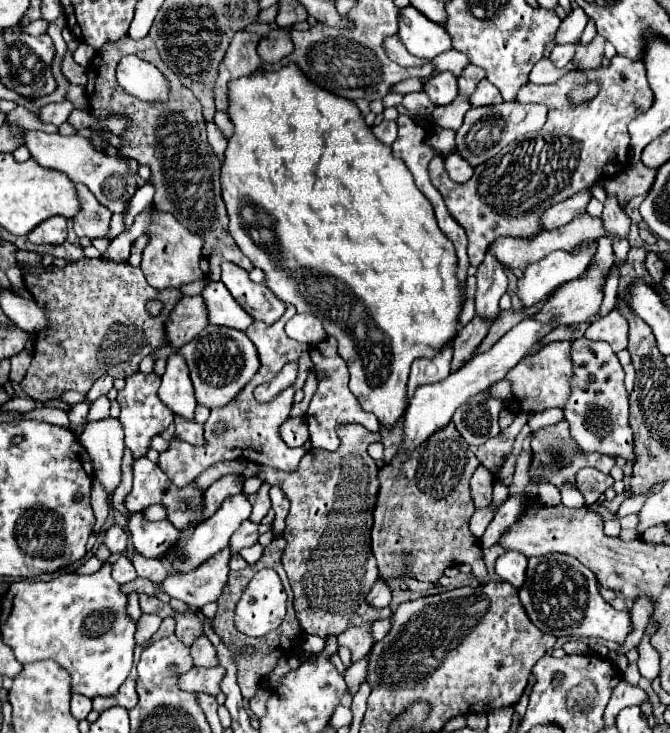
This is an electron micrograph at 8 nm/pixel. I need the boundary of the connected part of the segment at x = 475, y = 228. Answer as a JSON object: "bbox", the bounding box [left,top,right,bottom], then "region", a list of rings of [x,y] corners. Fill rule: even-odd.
{"bbox":[429,55,653,267],"region":[[[615,55],[607,67],[593,73],[569,71],[553,85],[527,83],[517,93],[517,101],[547,105],[549,119],[545,127],[529,139],[507,145],[499,155],[475,167],[475,175],[467,185],[449,179],[443,157],[433,157],[429,163],[433,187],[443,195],[451,217],[465,229],[473,267],[479,267],[485,251],[497,237],[533,239],[539,233],[539,217],[545,209],[589,189],[599,179],[621,173],[629,163],[627,125],[653,105],[653,91],[641,61]],[[589,79],[601,83],[599,95],[581,107],[573,107],[567,93]]]}

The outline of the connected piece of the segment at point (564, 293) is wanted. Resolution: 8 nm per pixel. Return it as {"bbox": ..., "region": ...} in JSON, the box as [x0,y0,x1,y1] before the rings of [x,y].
{"bbox":[531,239,613,325],"region":[[[599,239],[599,247],[597,253],[593,257],[593,265],[575,281],[563,283],[545,303],[543,307],[531,315],[533,319],[539,321],[549,321],[549,317],[557,317],[557,325],[575,325],[575,323],[583,323],[589,321],[589,317],[593,317],[599,311],[601,299],[603,299],[603,289],[601,285],[605,283],[603,277],[607,273],[607,269],[613,265],[613,249],[611,249],[611,241],[609,239]]]}

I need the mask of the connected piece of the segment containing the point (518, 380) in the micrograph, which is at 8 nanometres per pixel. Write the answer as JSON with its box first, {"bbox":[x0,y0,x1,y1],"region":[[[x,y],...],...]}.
{"bbox":[491,341,573,413],"region":[[[555,341],[543,347],[537,355],[525,357],[519,361],[501,381],[497,381],[491,387],[491,393],[499,399],[503,399],[505,407],[509,411],[523,411],[523,413],[535,413],[545,411],[549,407],[563,407],[569,399],[569,379],[573,377],[573,365],[569,357],[569,341]]]}

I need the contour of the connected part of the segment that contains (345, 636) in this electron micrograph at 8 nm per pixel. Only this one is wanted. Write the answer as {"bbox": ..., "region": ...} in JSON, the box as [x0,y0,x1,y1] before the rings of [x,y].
{"bbox":[337,621,373,661],"region":[[[367,621],[361,627],[351,627],[345,633],[337,635],[339,645],[345,645],[351,649],[351,657],[353,661],[359,661],[361,657],[365,657],[369,653],[369,649],[373,647],[373,635],[371,635],[371,621]]]}

